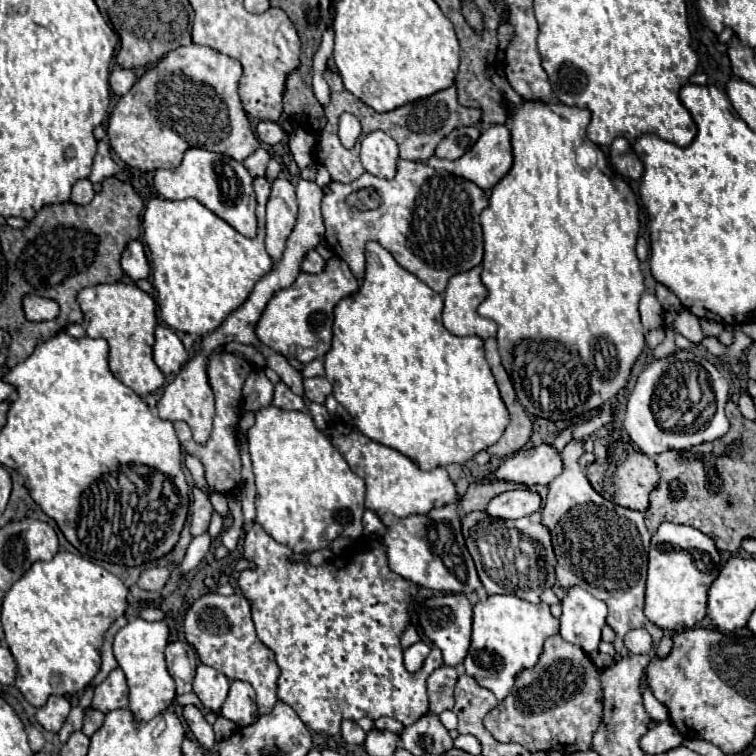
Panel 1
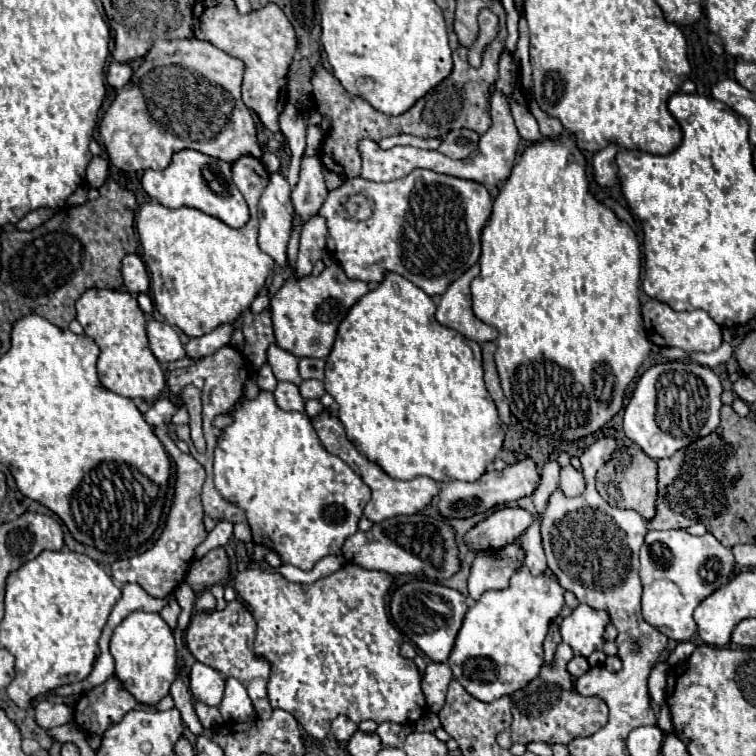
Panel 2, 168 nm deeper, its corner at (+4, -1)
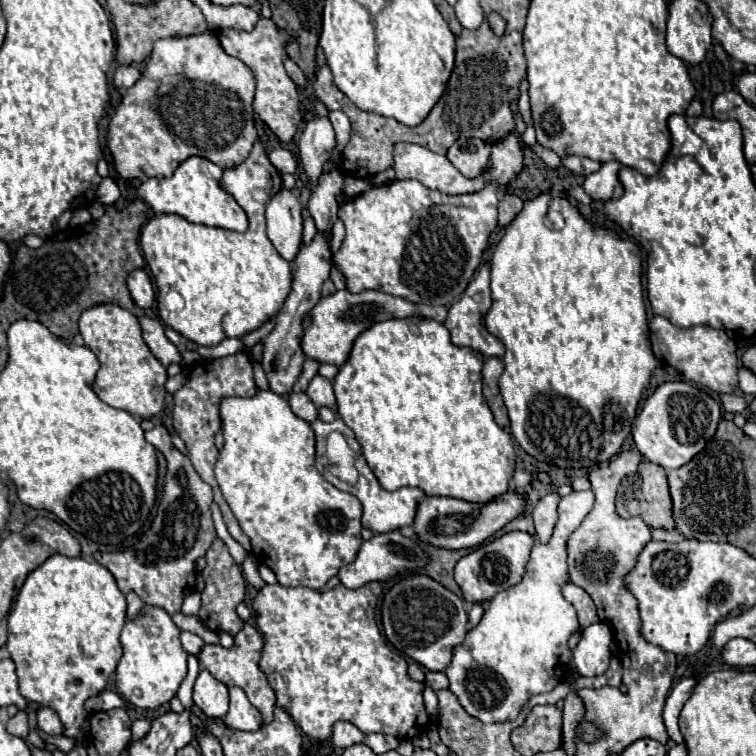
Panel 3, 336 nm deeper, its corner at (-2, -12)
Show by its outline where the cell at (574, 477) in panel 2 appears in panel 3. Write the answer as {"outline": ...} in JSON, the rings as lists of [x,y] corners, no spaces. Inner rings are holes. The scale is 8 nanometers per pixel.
{"outline":[[[590,490],[586,492],[572,492],[564,498],[560,498],[558,504],[558,522],[554,526],[554,534],[548,544],[534,544],[532,556],[524,574],[524,580],[516,584],[516,588],[508,588],[504,592],[498,592],[484,610],[484,616],[476,628],[472,628],[464,642],[454,646],[452,650],[452,662],[444,670],[444,674],[450,680],[448,690],[458,698],[460,706],[474,718],[478,718],[484,724],[492,722],[506,722],[516,720],[520,710],[526,706],[530,696],[548,692],[556,684],[564,682],[564,674],[570,668],[572,652],[568,648],[570,634],[580,626],[574,606],[562,596],[562,586],[570,580],[568,578],[568,552],[566,542],[568,536],[582,524],[584,516],[592,510],[594,496]]]}

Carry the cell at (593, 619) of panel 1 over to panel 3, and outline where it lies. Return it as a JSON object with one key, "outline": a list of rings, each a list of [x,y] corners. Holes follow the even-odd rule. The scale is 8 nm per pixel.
{"outline":[[[606,622],[584,628],[582,640],[574,648],[574,666],[580,676],[600,676],[608,670],[612,630]]]}

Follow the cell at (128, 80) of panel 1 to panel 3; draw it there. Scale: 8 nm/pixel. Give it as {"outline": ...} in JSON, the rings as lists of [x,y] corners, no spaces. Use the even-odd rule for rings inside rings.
{"outline":[[[118,66],[114,74],[114,84],[118,88],[130,88],[140,78],[140,72],[136,66]]]}

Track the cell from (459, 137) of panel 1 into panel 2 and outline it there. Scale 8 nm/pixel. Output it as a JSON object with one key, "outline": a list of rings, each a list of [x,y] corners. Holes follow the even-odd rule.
{"outline":[[[470,129],[450,131],[446,135],[446,139],[442,141],[442,145],[438,147],[438,151],[450,159],[466,159],[476,149],[478,139],[480,139],[480,135]]]}

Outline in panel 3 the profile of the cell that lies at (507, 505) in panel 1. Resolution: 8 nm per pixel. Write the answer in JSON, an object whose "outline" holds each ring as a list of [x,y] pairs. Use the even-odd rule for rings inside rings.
{"outline":[[[508,532],[508,534],[492,540],[490,544],[476,548],[468,556],[460,558],[456,568],[454,568],[454,578],[462,590],[462,598],[466,602],[484,604],[484,602],[490,602],[490,598],[494,598],[500,590],[516,586],[526,572],[526,564],[530,560],[532,544],[534,544],[534,538],[530,534]]]}

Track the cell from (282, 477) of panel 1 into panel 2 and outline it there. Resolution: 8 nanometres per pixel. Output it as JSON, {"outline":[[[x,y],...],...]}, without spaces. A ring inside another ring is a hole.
{"outline":[[[260,391],[260,395],[258,395],[256,399],[244,401],[242,407],[234,413],[234,423],[224,429],[224,435],[222,435],[222,439],[218,441],[216,451],[214,451],[214,483],[216,483],[216,487],[218,487],[218,491],[222,493],[224,499],[236,501],[236,503],[246,511],[246,521],[248,521],[248,525],[252,527],[252,541],[254,541],[254,543],[260,543],[260,545],[266,545],[268,549],[276,551],[276,553],[282,557],[284,563],[290,563],[290,565],[300,567],[300,569],[312,569],[314,563],[320,561],[322,557],[332,555],[332,553],[338,553],[340,547],[342,547],[342,541],[358,531],[358,521],[360,521],[360,517],[364,515],[366,503],[370,501],[370,487],[368,487],[340,457],[330,455],[330,453],[322,447],[322,443],[320,443],[320,439],[318,439],[318,435],[316,435],[316,431],[314,431],[314,427],[312,427],[312,421],[310,421],[304,413],[294,413],[294,411],[288,413],[288,411],[282,411],[282,409],[276,405],[274,395],[272,395],[272,393],[266,393],[266,391]]]}

